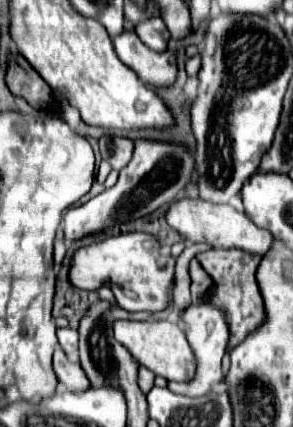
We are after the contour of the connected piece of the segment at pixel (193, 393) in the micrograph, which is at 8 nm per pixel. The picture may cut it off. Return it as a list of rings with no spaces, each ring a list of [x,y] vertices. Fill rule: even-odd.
[[[206,303],[190,305],[180,315],[180,319],[186,325],[186,337],[188,337],[188,343],[190,343],[190,347],[194,351],[196,375],[190,381],[184,381],[184,383],[170,381],[168,387],[172,391],[182,391],[186,397],[200,397],[200,395],[206,395],[206,391],[210,391],[210,387],[214,383],[218,383],[218,381],[224,379],[224,373],[222,373],[222,357],[226,353],[226,345],[228,345],[228,337],[230,337],[228,323],[224,319],[224,313],[218,307],[206,305]]]

